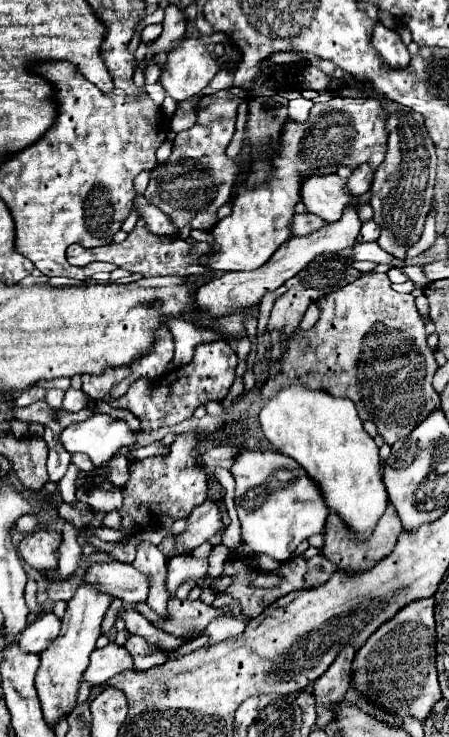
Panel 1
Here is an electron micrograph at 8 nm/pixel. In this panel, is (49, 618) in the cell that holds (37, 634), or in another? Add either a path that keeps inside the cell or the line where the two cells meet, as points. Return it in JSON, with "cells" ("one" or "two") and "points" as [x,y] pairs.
{"cells":"one","points":[[45,626]]}

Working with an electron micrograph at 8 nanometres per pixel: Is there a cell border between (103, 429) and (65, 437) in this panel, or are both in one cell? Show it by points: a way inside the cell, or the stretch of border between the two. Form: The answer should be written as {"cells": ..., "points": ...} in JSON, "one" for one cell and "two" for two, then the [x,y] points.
{"cells":"one","points":[[84,432]]}

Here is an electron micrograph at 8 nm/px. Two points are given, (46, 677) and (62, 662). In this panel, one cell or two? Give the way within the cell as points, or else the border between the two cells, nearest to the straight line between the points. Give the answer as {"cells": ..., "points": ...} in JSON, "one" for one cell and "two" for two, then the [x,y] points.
{"cells":"one","points":[[45,670]]}

